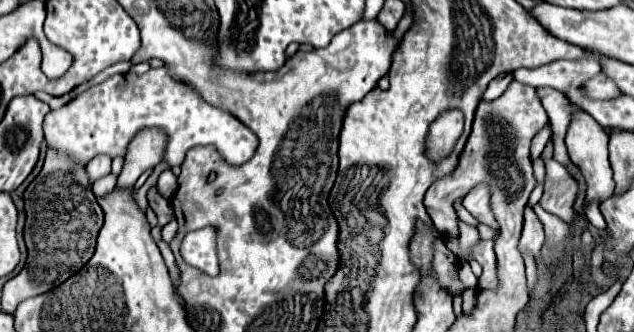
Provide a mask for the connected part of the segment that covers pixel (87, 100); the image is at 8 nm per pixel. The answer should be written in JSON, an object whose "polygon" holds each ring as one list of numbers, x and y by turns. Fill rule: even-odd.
{"polygon":[[166,66,152,68,140,76,134,72,114,74,88,92,82,92,68,106,50,112,43,123,46,146,68,156,76,166,86,166,98,154,108,154,110,158,126,156,128,144,144,128,162,128,166,132,168,144,162,162,171,167,183,163,190,146,212,144,230,164,246,162,258,146,256,134,236,116,204,102,186,82,174,80]]}

